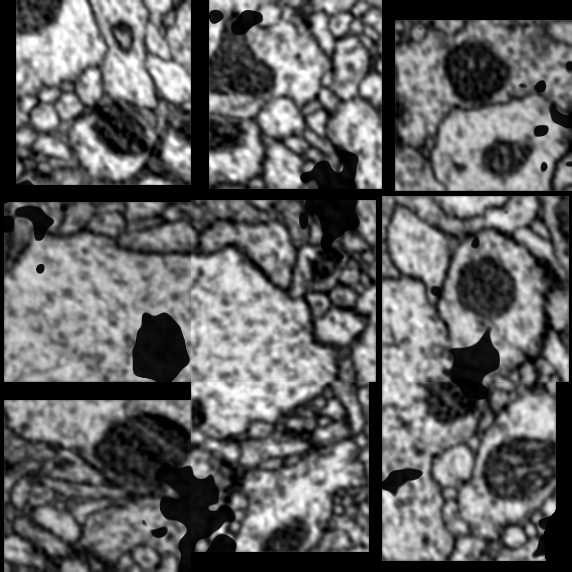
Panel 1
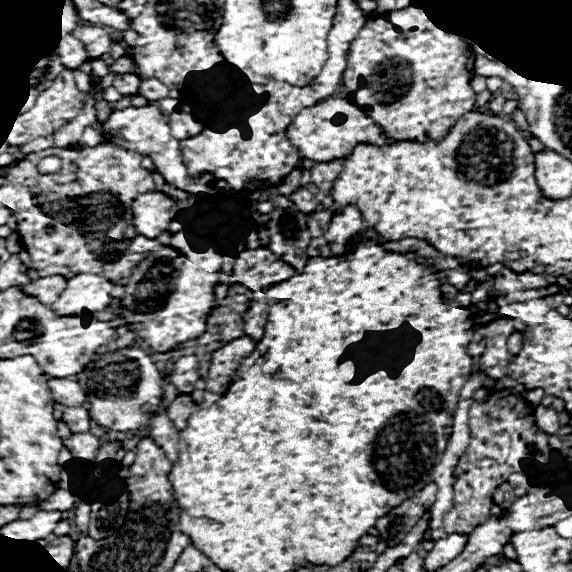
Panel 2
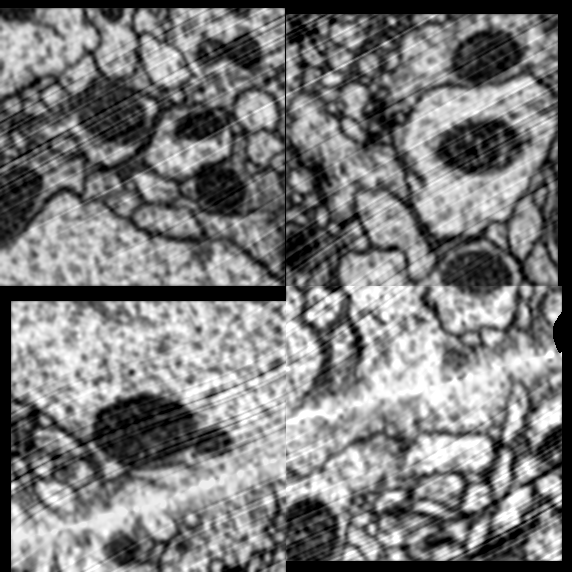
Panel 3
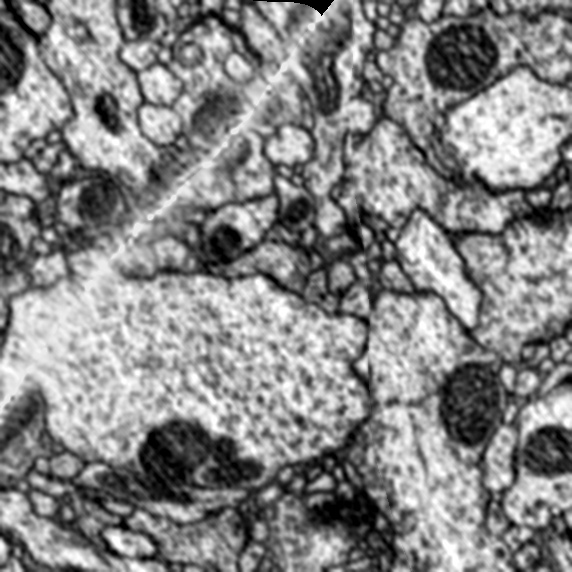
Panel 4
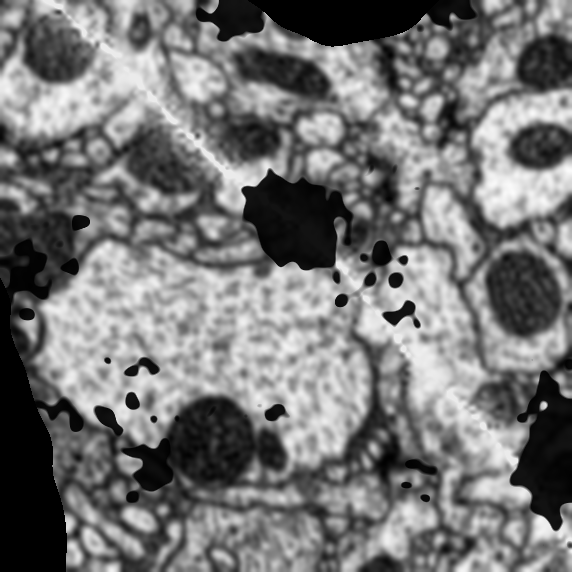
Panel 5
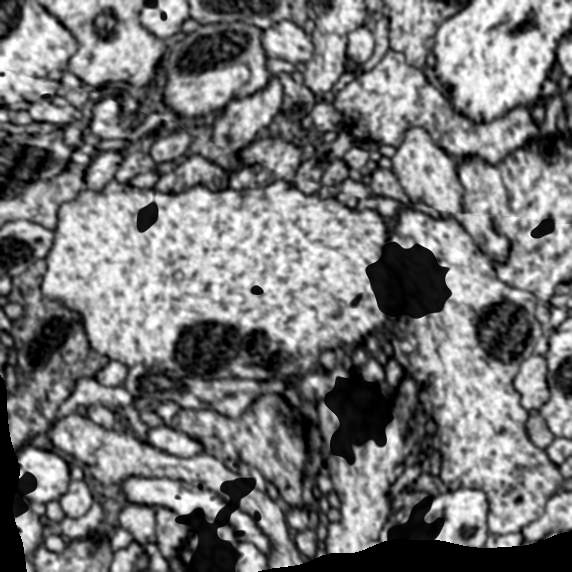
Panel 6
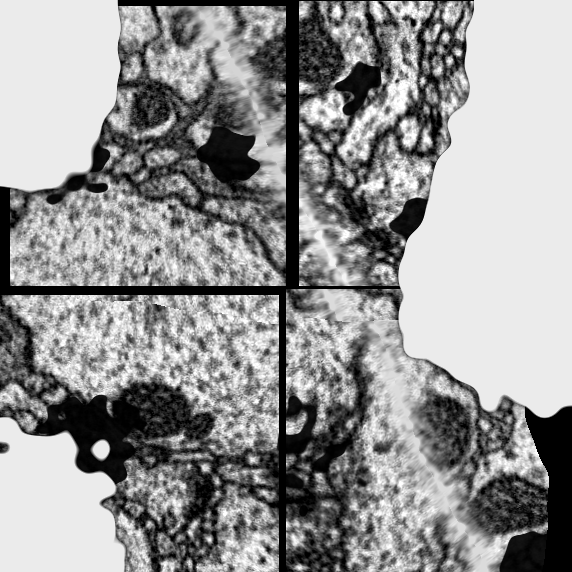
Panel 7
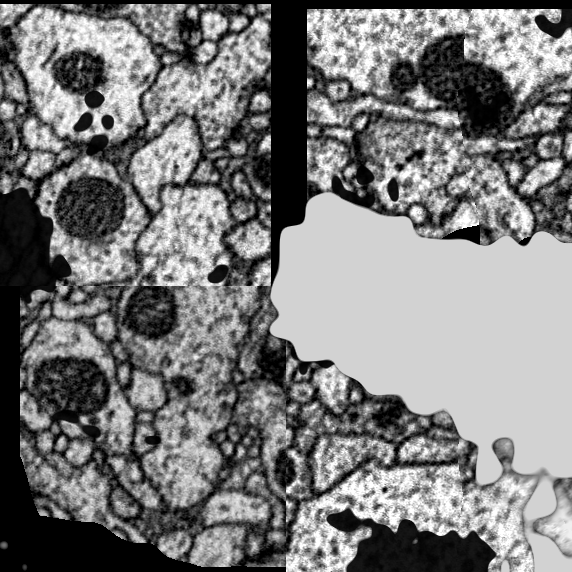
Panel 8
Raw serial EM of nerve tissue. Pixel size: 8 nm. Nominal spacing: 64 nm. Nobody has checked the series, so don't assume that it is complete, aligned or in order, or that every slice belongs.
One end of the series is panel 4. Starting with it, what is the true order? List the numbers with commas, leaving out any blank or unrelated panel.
4, 6, 7, 2, 1, 8, 5, 3

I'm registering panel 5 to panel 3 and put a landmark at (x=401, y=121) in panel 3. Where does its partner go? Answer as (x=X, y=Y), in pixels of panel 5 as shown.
(x=471, y=121)

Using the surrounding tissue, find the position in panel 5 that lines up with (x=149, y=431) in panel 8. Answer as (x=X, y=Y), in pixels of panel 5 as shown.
(x=515, y=527)

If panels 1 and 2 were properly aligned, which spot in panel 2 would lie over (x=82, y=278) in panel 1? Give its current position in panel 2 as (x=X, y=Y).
(x=217, y=452)

